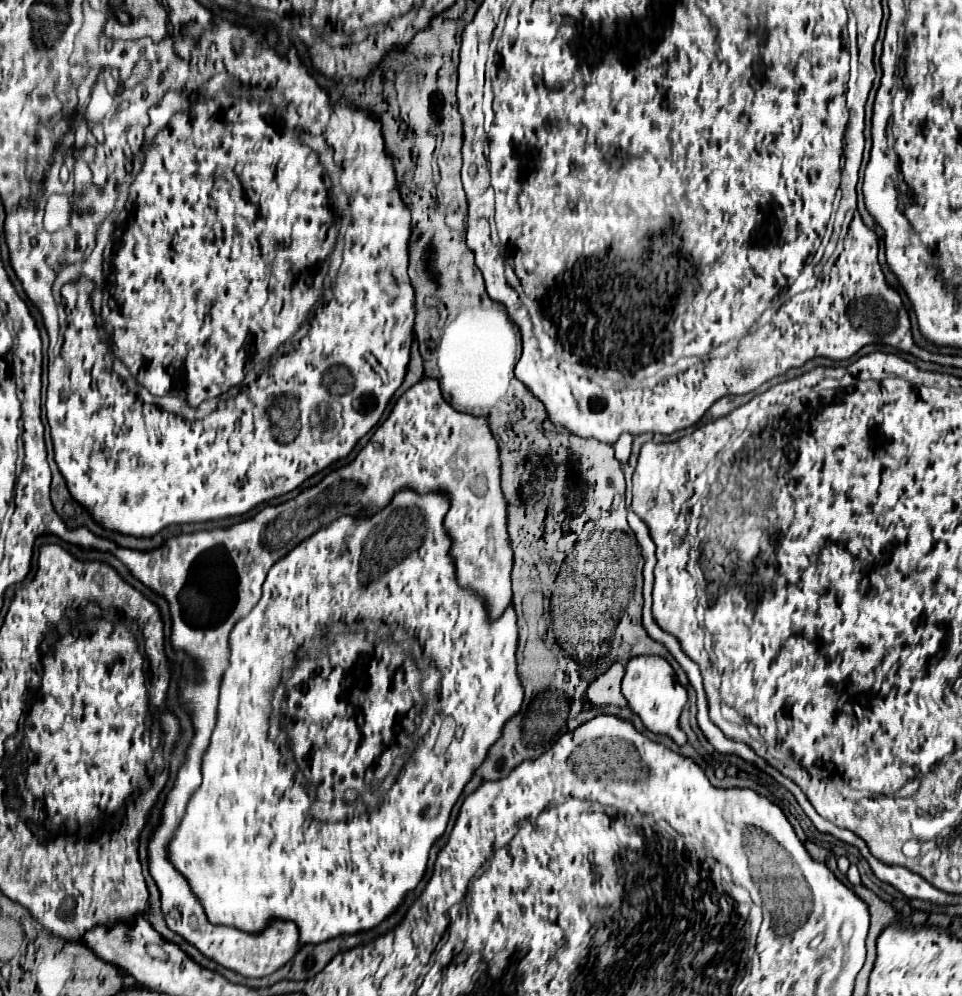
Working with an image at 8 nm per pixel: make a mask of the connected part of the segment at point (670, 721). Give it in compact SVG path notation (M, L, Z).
M635 656L635 658L631 658L625 666L621 690L623 690L623 696L629 702L629 708L643 720L647 730L651 730L655 734L667 734L679 746L687 742L685 734L679 730L677 718L680 717L688 700L688 694L686 689L677 682L673 666L665 658L661 658L661 656Z

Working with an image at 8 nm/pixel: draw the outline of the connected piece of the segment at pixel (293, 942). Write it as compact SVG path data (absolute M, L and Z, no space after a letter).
M197 746L189 748L187 762L181 766L175 786L167 796L165 808L163 808L160 825L151 836L149 842L149 870L153 880L157 882L161 890L161 908L165 914L165 922L171 930L175 930L179 936L183 936L187 942L191 942L197 950L201 950L207 958L219 962L225 968L231 968L247 978L259 978L275 972L283 964L289 962L289 958L295 956L299 950L299 934L297 928L291 922L269 922L261 934L245 934L243 930L235 930L231 926L213 926L205 918L205 910L197 898L193 898L193 890L189 890L189 882L177 874L177 868L173 862L169 862L169 842L181 824L181 814L185 814L185 806L189 804L189 798L201 786L201 750Z

